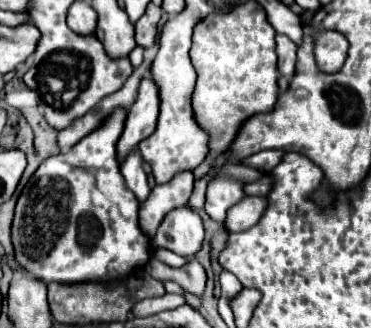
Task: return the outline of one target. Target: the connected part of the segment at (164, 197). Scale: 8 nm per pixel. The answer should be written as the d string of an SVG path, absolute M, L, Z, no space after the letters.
M180 171L174 175L174 179L166 185L156 185L150 193L150 199L140 205L140 229L154 237L154 231L158 229L158 223L166 217L168 211L174 207L186 205L190 199L190 187L194 185L194 173L192 171Z

